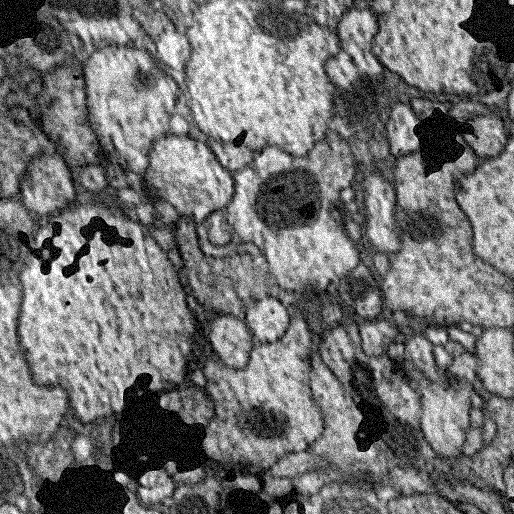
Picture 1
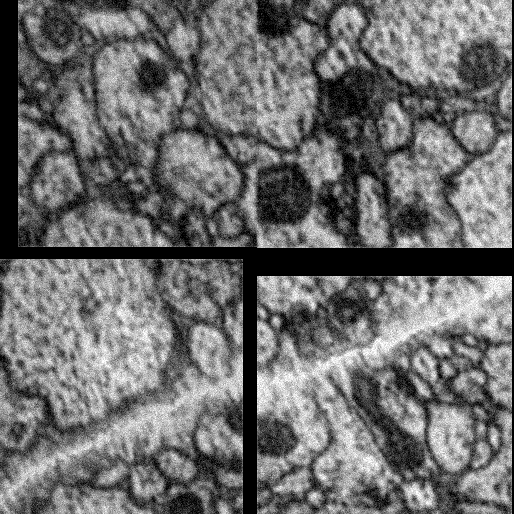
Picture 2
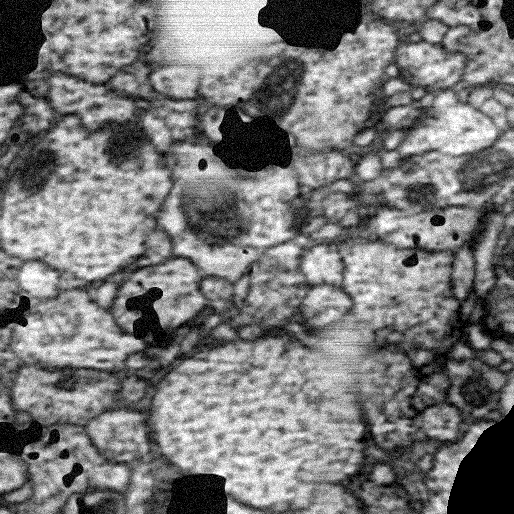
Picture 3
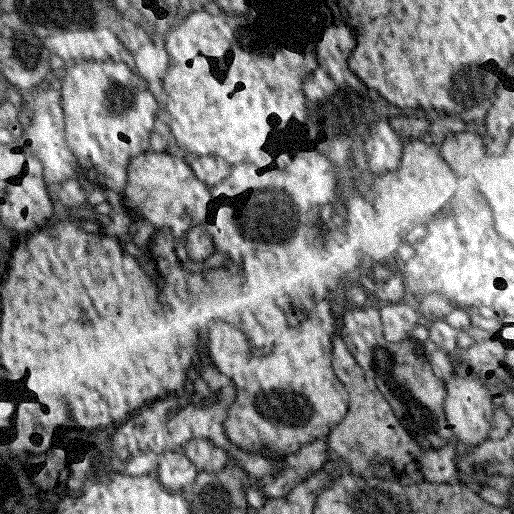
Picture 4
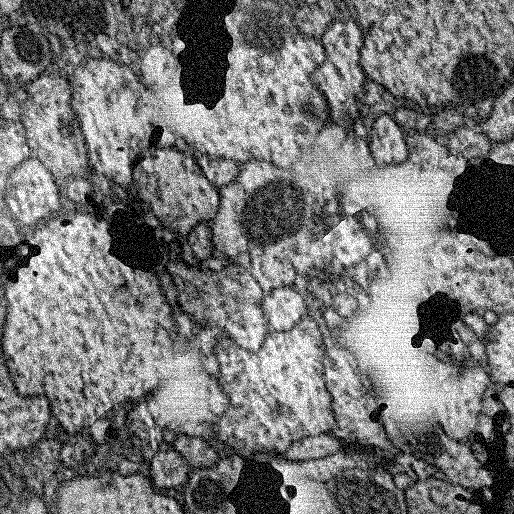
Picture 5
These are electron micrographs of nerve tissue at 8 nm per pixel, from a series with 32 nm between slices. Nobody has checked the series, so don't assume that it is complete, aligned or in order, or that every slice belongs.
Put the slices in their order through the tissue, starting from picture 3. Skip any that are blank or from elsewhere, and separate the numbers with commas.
3, 5, 1, 2, 4

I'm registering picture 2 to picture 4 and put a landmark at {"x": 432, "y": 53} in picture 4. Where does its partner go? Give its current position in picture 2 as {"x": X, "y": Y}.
{"x": 443, "y": 33}

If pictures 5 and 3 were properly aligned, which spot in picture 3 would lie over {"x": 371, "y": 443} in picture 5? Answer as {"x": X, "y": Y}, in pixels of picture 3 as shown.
{"x": 476, "y": 221}

